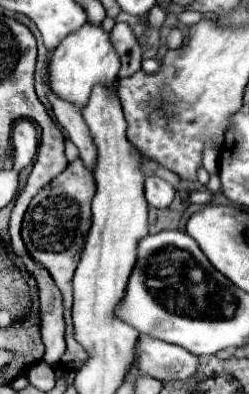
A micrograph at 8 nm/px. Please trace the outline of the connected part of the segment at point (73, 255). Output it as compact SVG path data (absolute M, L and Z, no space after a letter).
M82 161L70 163L56 179L52 179L46 187L40 189L40 193L30 201L28 211L22 221L22 241L26 245L26 251L32 259L36 259L40 265L48 269L52 275L56 287L62 293L64 299L64 321L66 321L66 351L62 355L62 367L68 371L74 371L84 359L86 353L82 353L82 347L72 337L72 321L70 321L70 307L72 307L72 273L80 261L80 253L84 247L84 235L90 229L90 201L96 193L96 183L86 169L82 169Z

